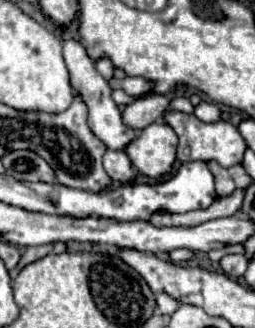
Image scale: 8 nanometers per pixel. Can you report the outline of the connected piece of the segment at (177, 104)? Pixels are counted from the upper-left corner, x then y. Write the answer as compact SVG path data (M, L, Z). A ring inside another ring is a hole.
M173 98L169 110L179 110L179 112L185 112L185 114L191 114L195 110L195 106L191 104L189 98Z

